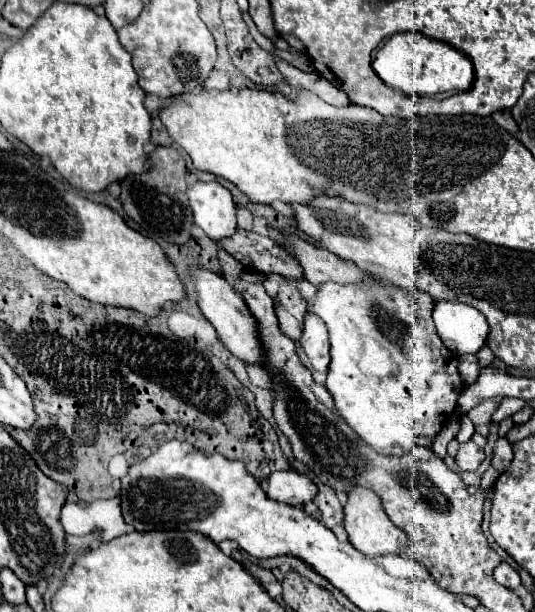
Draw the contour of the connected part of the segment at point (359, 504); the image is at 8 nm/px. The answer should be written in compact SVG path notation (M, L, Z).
M354 488L348 494L348 504L344 506L344 524L346 524L346 532L350 536L350 542L356 550L360 550L366 556L382 556L382 554L402 554L406 550L406 546L410 544L410 540L406 538L406 534L396 528L390 518L384 514L382 506L380 506L380 498L368 490L368 488Z

